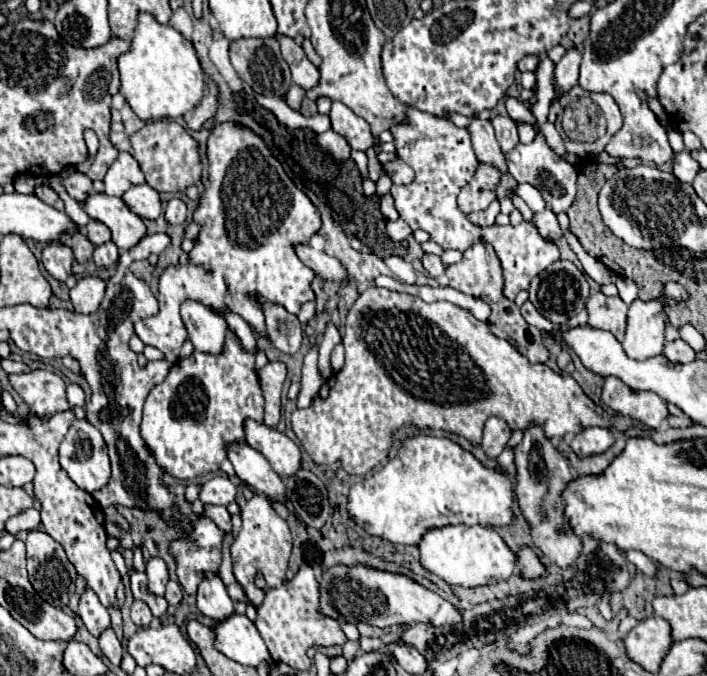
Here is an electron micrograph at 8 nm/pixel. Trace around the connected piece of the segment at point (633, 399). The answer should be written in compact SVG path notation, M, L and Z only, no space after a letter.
M615 376L605 378L601 398L617 414L635 418L649 428L659 428L661 422L669 414L667 412L667 402L661 396L657 396L655 392L633 390Z

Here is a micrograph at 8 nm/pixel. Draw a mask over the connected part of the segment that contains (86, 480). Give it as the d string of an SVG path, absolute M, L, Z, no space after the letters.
M73 420L73 424L69 426L67 436L61 442L59 458L61 458L63 470L69 474L69 478L81 490L93 494L93 492L97 492L97 490L101 490L101 488L105 488L109 484L111 468L109 468L109 456L107 456L105 440L103 440L101 432L95 426L91 426L87 420Z

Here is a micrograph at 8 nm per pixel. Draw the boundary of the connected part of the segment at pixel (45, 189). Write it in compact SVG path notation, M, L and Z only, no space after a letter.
M47 184L35 186L33 194L35 194L39 200L43 200L45 204L49 204L49 206L53 206L53 208L57 208L57 210L63 210L63 202L61 202L61 198L59 198Z

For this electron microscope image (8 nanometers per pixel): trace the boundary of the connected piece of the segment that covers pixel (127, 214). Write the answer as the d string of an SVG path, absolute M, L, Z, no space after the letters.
M93 192L81 202L89 218L103 222L113 232L113 242L121 250L133 248L147 232L143 220L133 214L121 198L109 198L105 192Z

